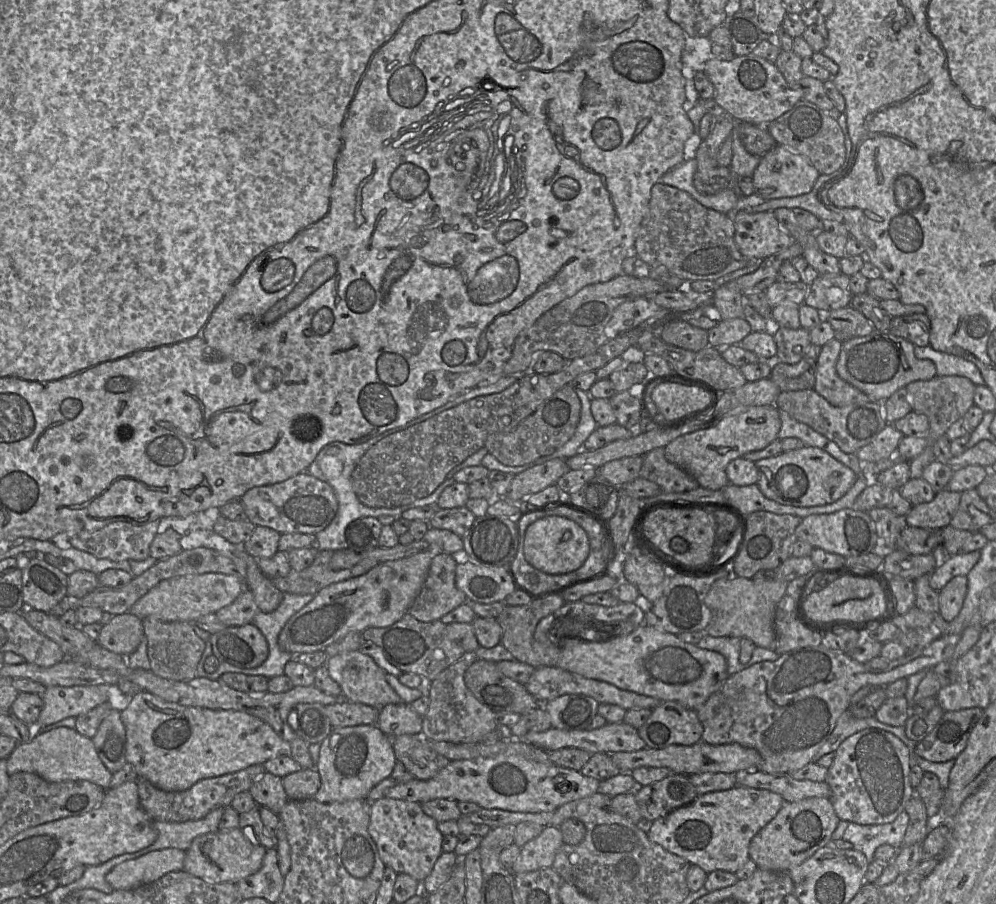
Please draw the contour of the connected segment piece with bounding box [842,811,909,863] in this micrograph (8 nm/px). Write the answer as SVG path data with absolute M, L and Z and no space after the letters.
M905 811L888 824L859 825L849 822L842 839L850 842L854 849L862 852L868 863L871 863L879 846L890 845L896 849L902 847L908 824L909 816Z

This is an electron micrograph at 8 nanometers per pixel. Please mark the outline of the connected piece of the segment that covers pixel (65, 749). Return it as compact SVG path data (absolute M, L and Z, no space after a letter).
M66 727L36 733L27 743L17 744L7 758L7 773L11 776L18 772L34 773L53 783L88 781L104 790L110 788L112 777L99 759L92 739Z

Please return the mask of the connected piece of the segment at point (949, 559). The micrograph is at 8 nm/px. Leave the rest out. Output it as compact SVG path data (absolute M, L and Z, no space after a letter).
M979 550L946 556L930 574L931 588L939 592L952 578L960 575L967 576L979 558Z

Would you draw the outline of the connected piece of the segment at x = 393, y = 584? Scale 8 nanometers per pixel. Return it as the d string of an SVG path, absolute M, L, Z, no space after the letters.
M419 553L407 558L379 563L361 576L333 583L323 588L286 622L278 637L279 647L294 656L325 651L326 647L349 632L361 633L367 628L383 628L394 624L408 613L410 606L420 593L433 557L434 555L430 553Z

